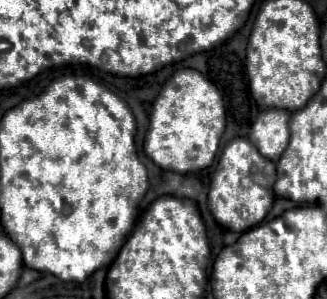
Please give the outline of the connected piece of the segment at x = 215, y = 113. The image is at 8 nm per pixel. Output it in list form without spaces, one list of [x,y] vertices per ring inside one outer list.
[[[180,69],[162,85],[152,105],[144,153],[166,171],[200,171],[214,163],[224,127],[226,111],[218,87],[196,69]]]

